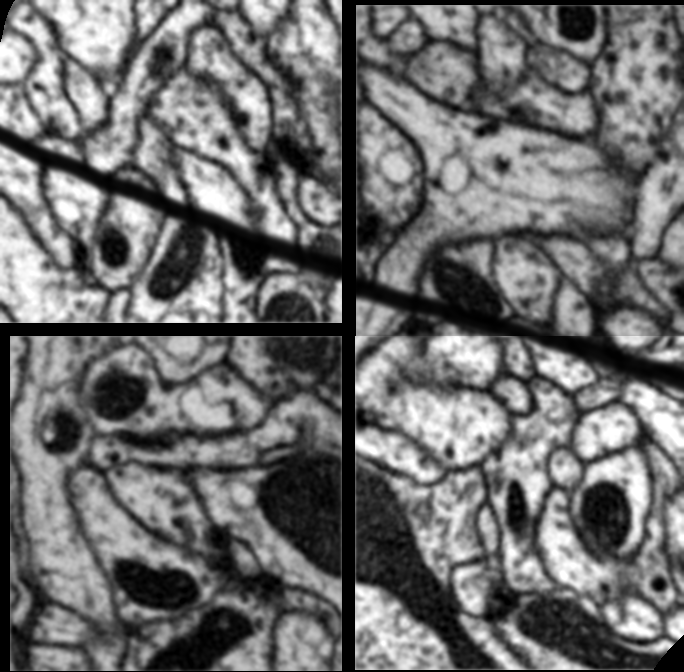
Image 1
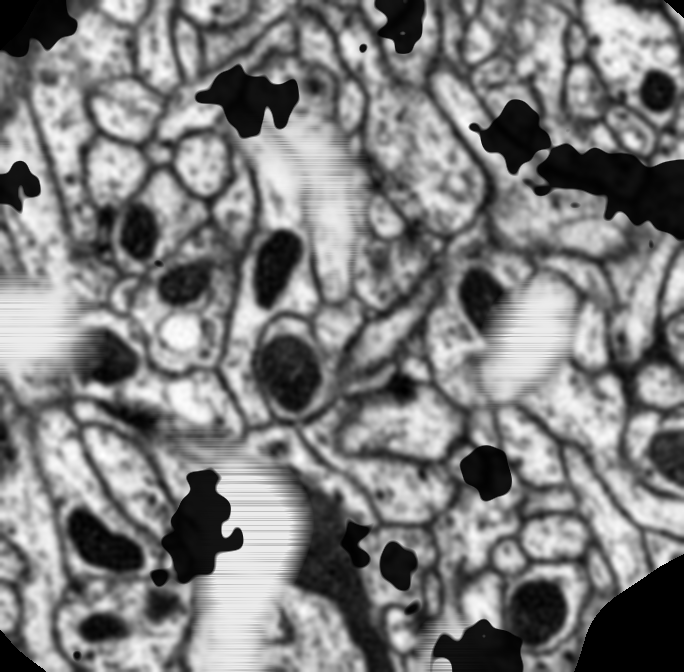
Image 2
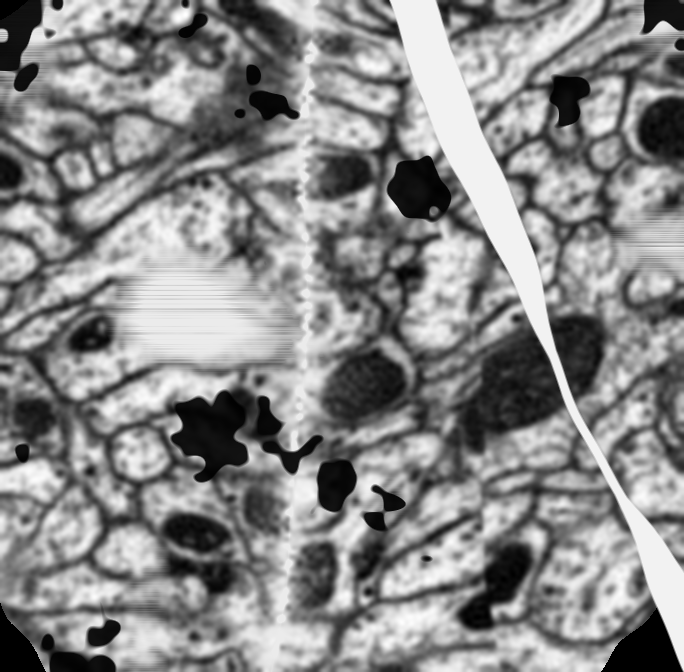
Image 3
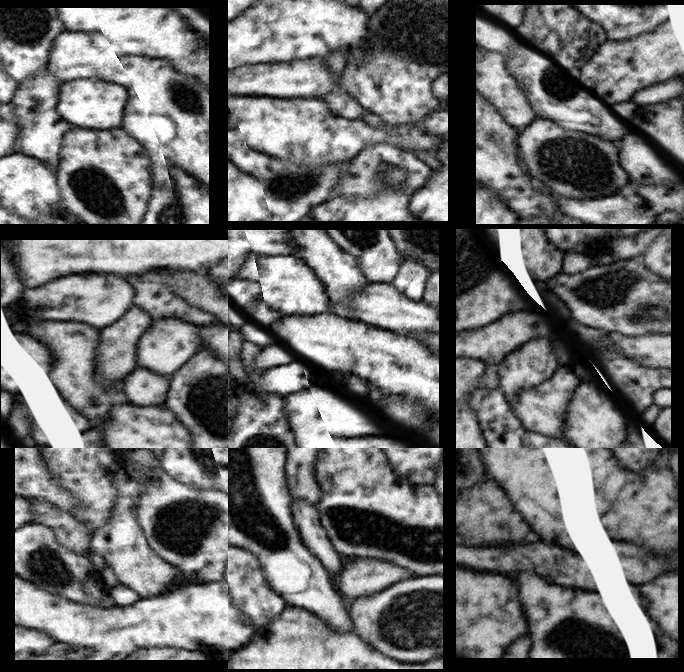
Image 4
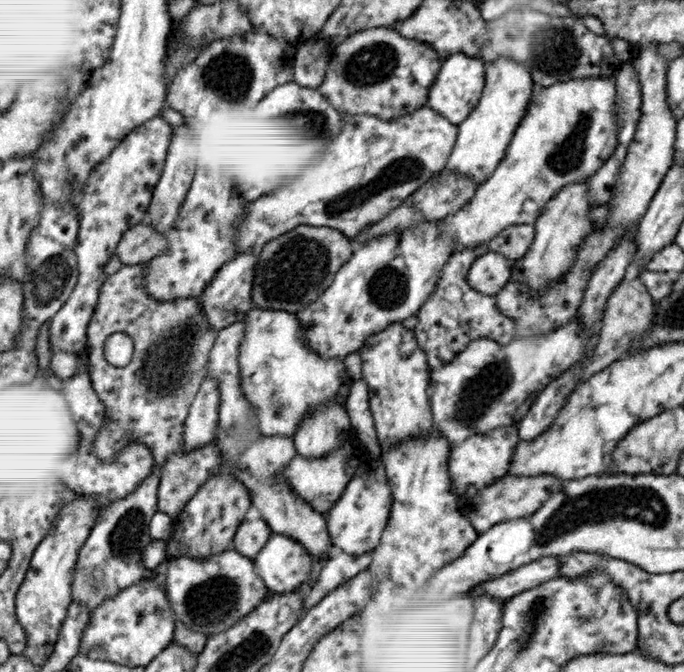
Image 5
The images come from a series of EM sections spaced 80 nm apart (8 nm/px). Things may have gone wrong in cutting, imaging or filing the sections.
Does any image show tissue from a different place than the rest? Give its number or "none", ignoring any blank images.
none

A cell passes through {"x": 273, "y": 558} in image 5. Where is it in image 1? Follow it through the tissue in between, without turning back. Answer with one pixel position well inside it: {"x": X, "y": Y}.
{"x": 605, "y": 429}

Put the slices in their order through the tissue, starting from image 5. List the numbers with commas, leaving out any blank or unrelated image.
5, 4, 3, 2, 1

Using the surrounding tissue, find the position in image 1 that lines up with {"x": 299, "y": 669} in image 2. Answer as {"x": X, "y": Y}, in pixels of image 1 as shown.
{"x": 373, "y": 664}

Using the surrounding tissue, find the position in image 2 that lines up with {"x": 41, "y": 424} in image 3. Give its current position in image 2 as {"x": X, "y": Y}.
{"x": 208, "y": 56}

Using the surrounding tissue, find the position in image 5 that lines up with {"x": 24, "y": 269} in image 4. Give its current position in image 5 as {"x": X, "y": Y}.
{"x": 406, "y": 468}

